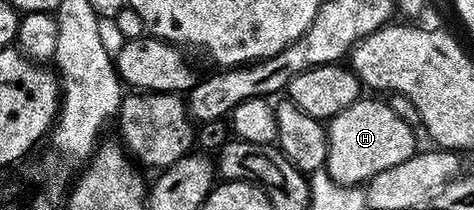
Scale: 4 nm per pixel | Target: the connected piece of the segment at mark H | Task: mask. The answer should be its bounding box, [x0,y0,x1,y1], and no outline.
[326,98,418,186]

